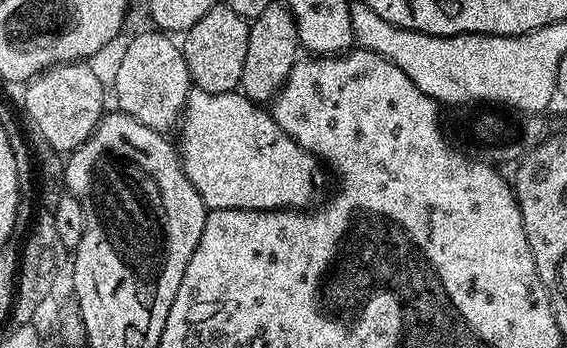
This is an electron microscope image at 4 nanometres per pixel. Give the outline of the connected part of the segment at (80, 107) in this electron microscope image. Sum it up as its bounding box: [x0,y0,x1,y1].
[23,62,103,152]

